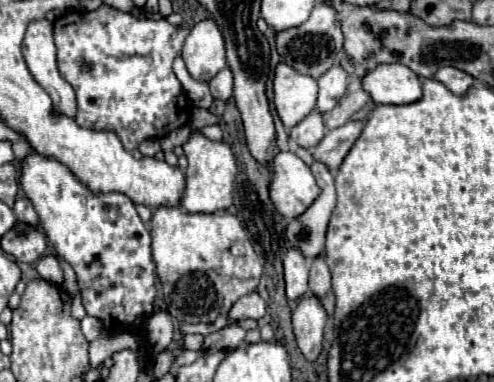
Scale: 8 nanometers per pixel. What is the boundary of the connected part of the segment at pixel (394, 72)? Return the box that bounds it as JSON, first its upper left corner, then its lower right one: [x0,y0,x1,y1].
[363,63,423,105]

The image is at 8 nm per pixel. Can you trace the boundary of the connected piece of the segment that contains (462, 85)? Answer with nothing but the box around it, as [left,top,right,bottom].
[435,67,473,95]

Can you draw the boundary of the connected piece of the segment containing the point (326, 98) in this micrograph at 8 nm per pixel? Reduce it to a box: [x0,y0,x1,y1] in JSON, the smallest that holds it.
[317,63,347,113]

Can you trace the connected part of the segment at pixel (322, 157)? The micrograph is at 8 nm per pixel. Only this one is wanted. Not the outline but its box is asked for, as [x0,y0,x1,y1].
[313,121,365,171]

